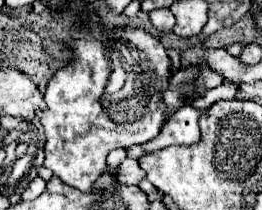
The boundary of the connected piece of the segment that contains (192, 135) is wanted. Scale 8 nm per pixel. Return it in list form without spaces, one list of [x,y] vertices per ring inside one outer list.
[[[190,105],[180,107],[178,113],[174,113],[174,117],[168,119],[168,123],[158,133],[156,139],[140,143],[140,145],[126,147],[126,155],[130,159],[140,159],[146,153],[152,153],[152,151],[158,151],[158,149],[164,149],[164,147],[170,147],[170,145],[190,145],[190,143],[196,143],[200,139],[198,115],[200,115],[200,111],[190,107]]]

